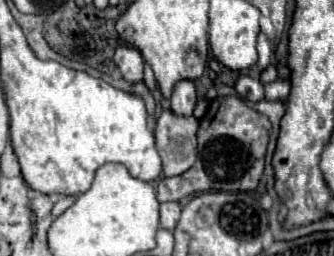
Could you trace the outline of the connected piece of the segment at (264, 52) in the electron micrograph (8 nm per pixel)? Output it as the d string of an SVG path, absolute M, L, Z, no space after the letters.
M260 33L260 37L258 37L258 69L260 71L264 71L270 65L270 55L272 55L270 41L264 33Z

